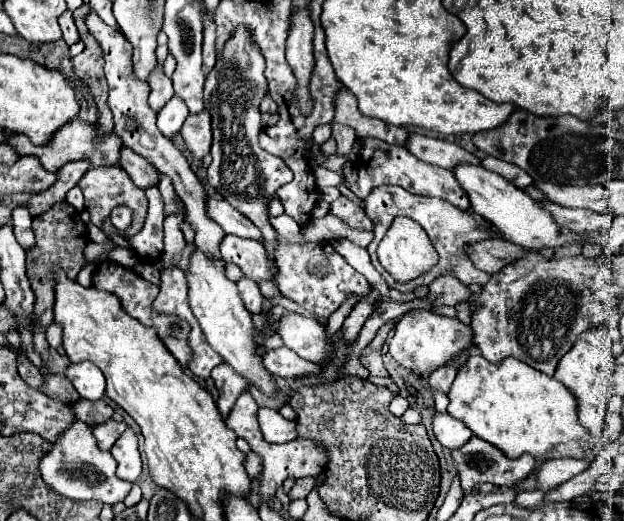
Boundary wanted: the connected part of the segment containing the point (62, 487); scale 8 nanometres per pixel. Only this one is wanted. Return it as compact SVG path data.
M76 420L74 426L70 426L68 432L64 432L52 450L40 460L40 472L50 488L72 500L98 500L114 505L122 502L132 488L130 482L116 478L116 460L110 452L98 450L90 426L82 420Z

